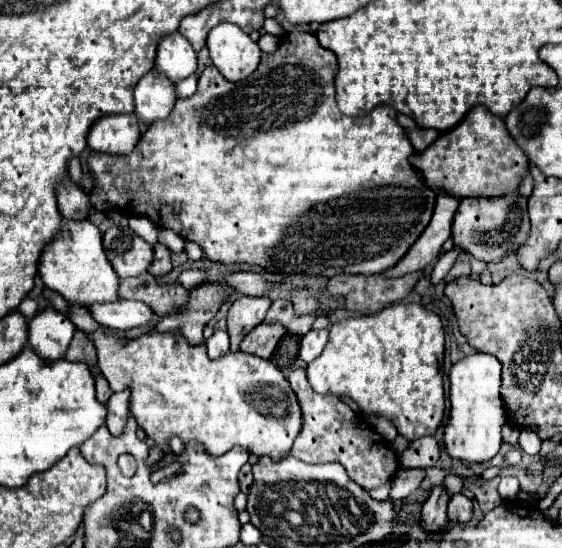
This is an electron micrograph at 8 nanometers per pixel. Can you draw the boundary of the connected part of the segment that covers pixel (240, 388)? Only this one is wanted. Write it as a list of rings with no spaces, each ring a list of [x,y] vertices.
[[[150,331],[132,339],[126,347],[118,347],[118,343],[114,343],[114,339],[106,339],[106,335],[90,335],[90,339],[98,351],[98,367],[112,391],[130,387],[134,395],[132,415],[156,447],[168,447],[170,439],[178,437],[182,443],[204,445],[210,457],[220,457],[236,445],[256,457],[270,457],[272,461],[282,461],[290,455],[294,439],[302,431],[302,409],[290,383],[272,361],[242,351],[226,353],[222,359],[210,361],[206,345],[190,347],[182,335],[174,333]]]

